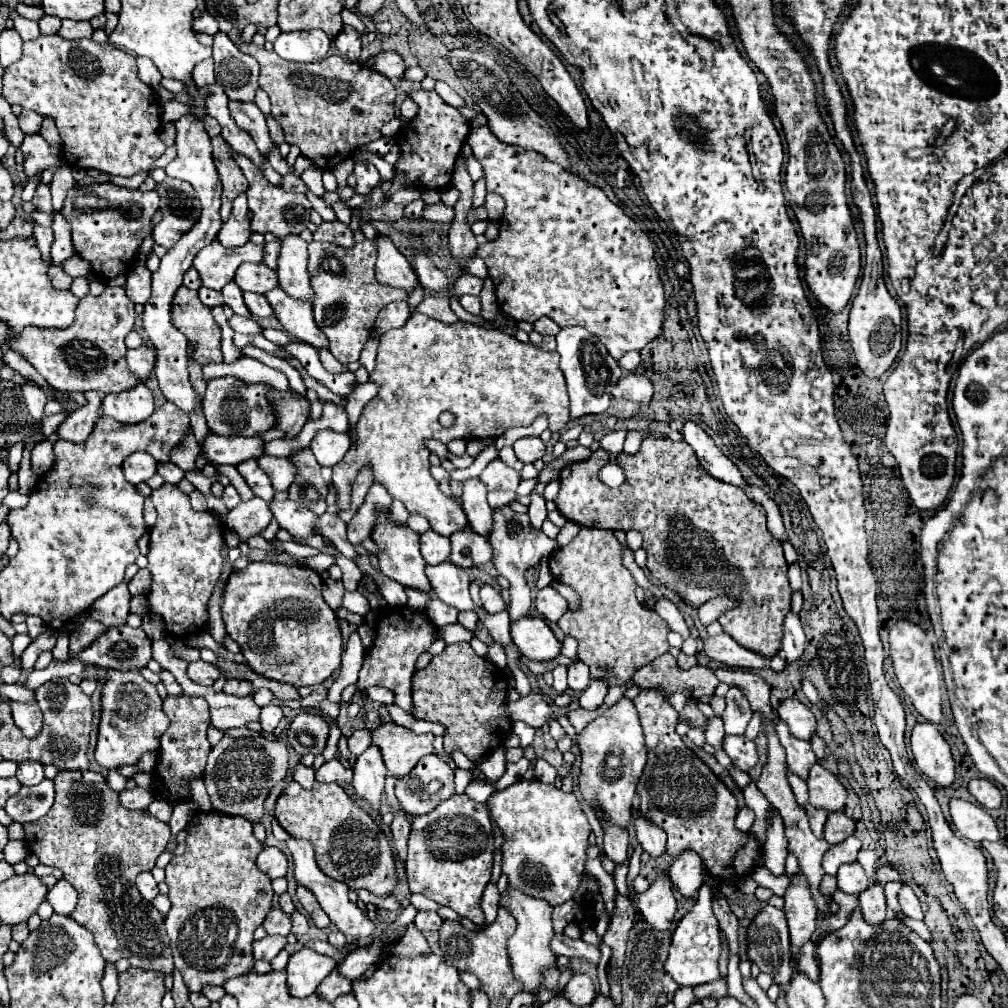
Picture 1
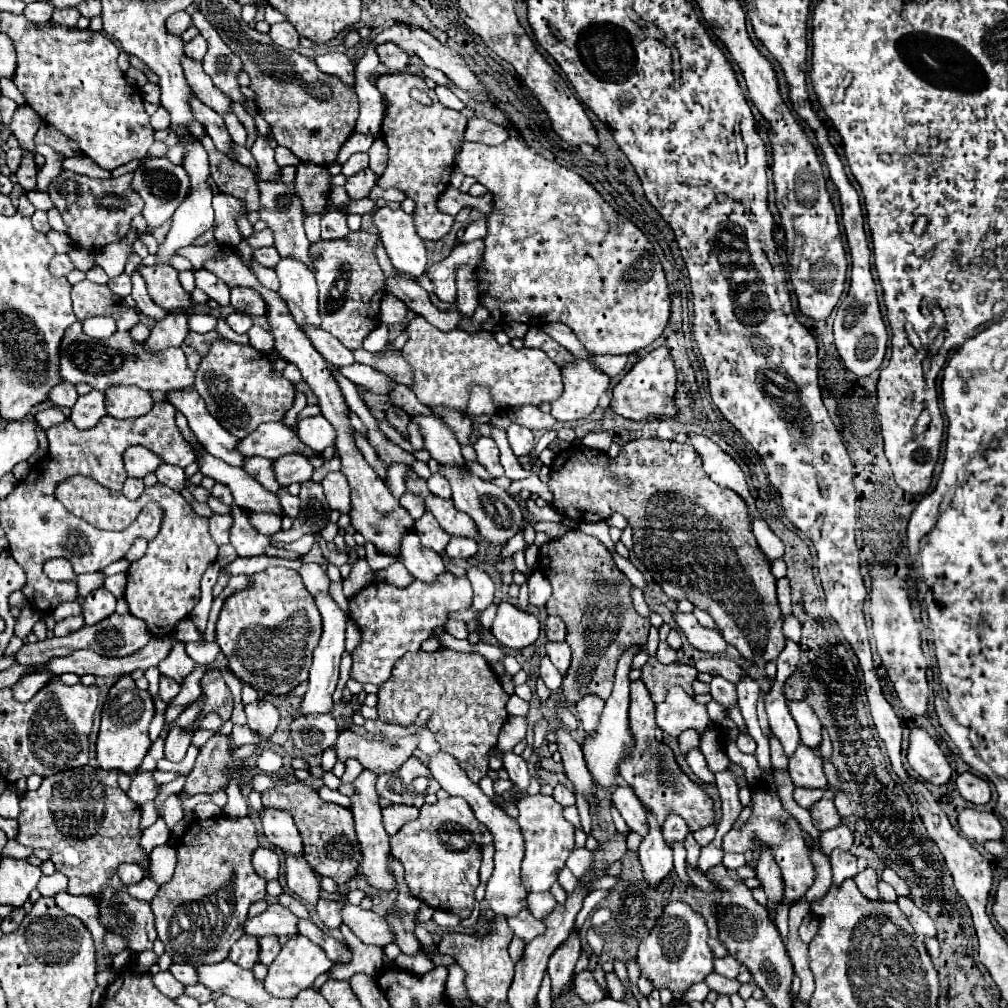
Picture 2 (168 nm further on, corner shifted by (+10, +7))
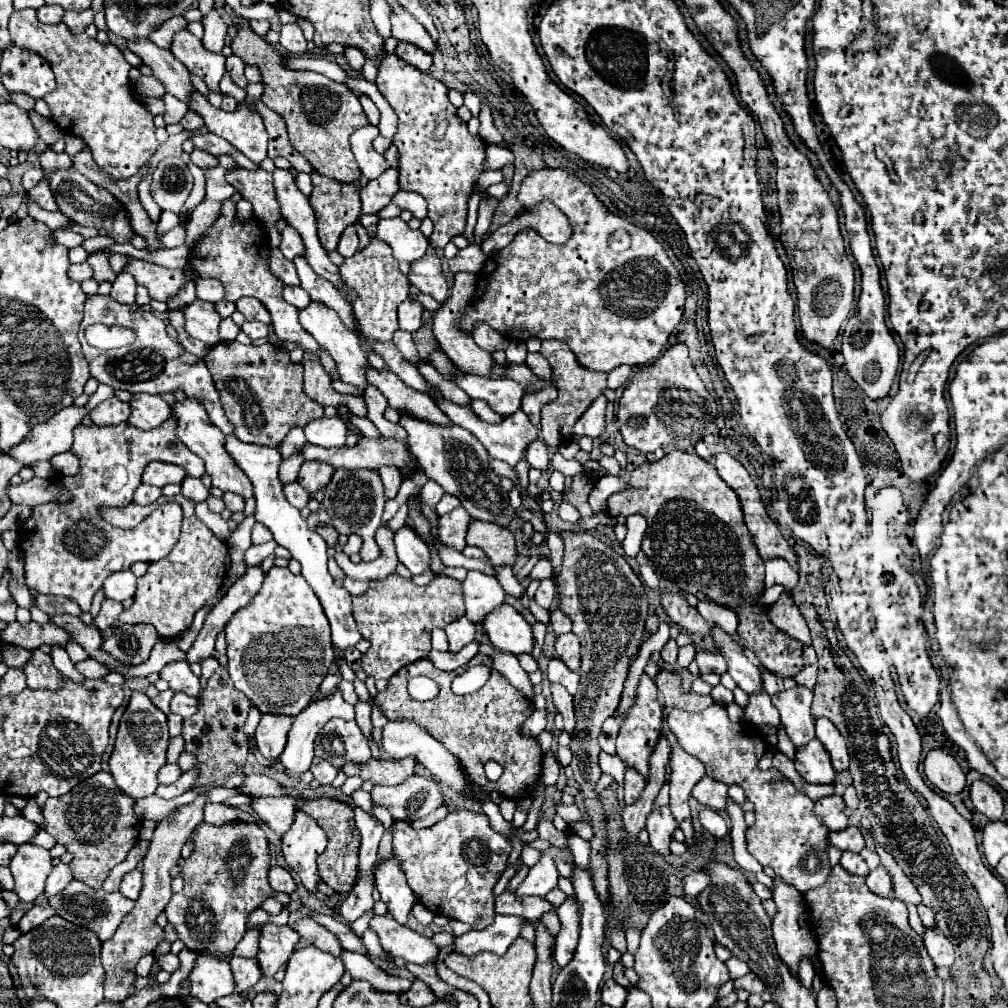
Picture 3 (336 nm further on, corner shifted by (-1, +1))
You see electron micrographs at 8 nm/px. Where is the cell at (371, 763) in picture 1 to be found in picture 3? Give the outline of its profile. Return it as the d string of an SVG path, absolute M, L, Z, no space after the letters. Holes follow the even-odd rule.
M395 857L391 861L381 863L381 867L375 871L375 889L381 893L381 899L387 905L391 917L401 925L407 925L407 917L417 897L407 885L405 873L397 865Z

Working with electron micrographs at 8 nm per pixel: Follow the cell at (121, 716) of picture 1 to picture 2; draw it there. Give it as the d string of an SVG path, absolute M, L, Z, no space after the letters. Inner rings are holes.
M122 675L108 691L106 703L102 707L102 723L96 741L96 761L102 769L116 769L124 773L134 773L142 763L146 751L150 749L148 725L154 717L154 703L148 691L136 687L130 675Z

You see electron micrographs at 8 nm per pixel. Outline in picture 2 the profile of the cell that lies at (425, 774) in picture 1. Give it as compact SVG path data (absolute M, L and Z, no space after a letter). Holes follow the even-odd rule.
M410 757L398 771L380 775L376 781L376 789L380 797L390 803L420 807L424 803L424 797L428 793L436 793L440 785L434 781L434 777L430 777L430 769L426 769L426 763L422 763L418 757ZM420 777L426 777L428 781L424 791L416 789L416 781Z

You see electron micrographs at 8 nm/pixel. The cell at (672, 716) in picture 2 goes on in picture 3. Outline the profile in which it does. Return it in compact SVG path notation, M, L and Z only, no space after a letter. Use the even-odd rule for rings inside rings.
M713 703L711 707L707 707L701 713L669 709L667 723L669 723L669 729L673 731L673 735L677 737L677 741L681 743L681 747L705 765L705 771L711 779L721 781L725 785L743 787L747 799L753 803L755 817L757 817L755 825L747 829L747 849L749 849L749 853L763 867L771 867L777 873L777 877L781 877L785 883L793 885L801 893L823 885L827 881L829 873L831 873L831 865L829 865L829 859L827 859L827 833L829 833L829 829L815 817L813 801L807 795L803 795L801 791L797 791L795 785L781 771L777 771L777 769L761 771L757 767L759 757L763 757L763 753L769 747L765 743L761 731L749 721L731 721L725 707L719 705L719 703Z

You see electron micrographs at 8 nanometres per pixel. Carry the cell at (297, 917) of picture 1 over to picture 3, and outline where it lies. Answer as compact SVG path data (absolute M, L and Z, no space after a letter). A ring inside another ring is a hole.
M343 951L341 961L345 963L345 971L353 977L353 979L365 979L369 981L373 987L379 987L381 991L393 991L393 993L407 993L411 989L411 979L403 979L397 975L389 975L383 969L379 969L369 957L359 955L359 953L351 953L351 951Z

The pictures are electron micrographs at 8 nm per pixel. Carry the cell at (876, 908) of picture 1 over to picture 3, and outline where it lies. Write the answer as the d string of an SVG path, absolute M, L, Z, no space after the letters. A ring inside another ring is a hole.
M877 867L877 869L869 871L869 875L867 875L867 887L873 893L881 895L881 897L889 897L891 891L893 891L893 885L891 885L891 875L887 873L887 869L885 867Z

